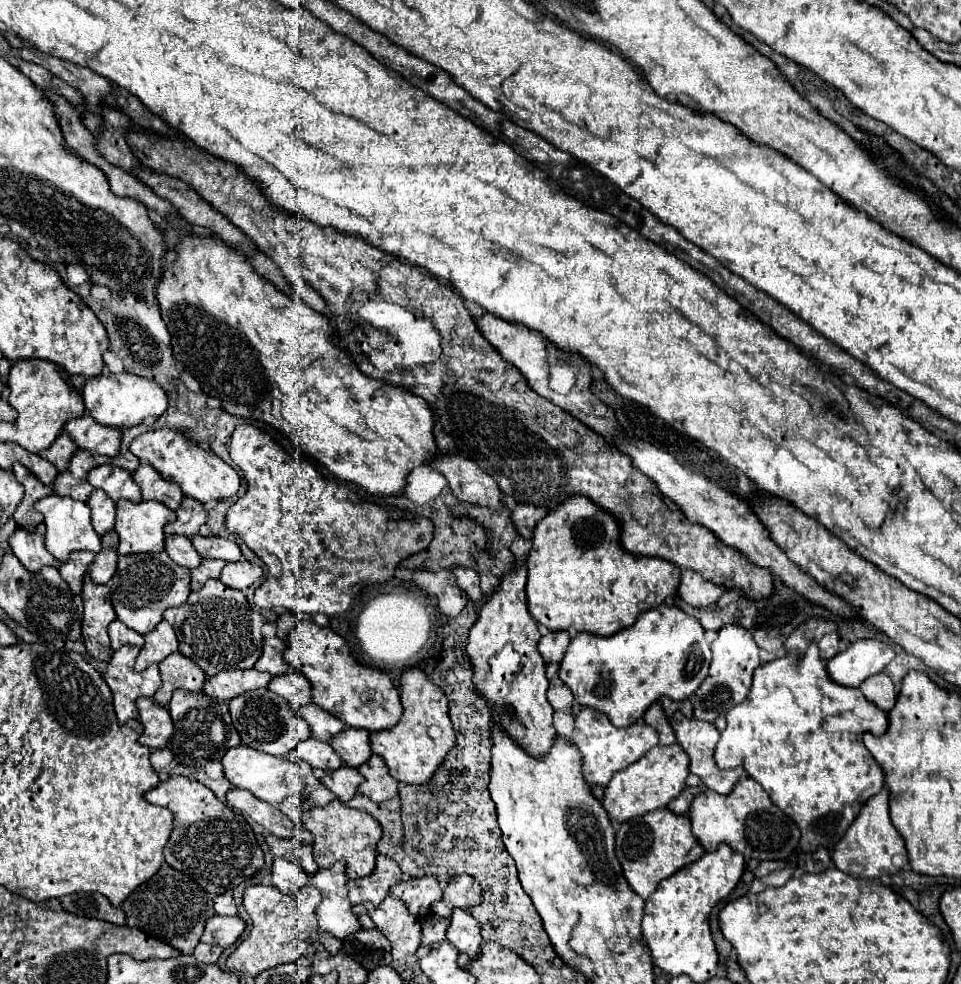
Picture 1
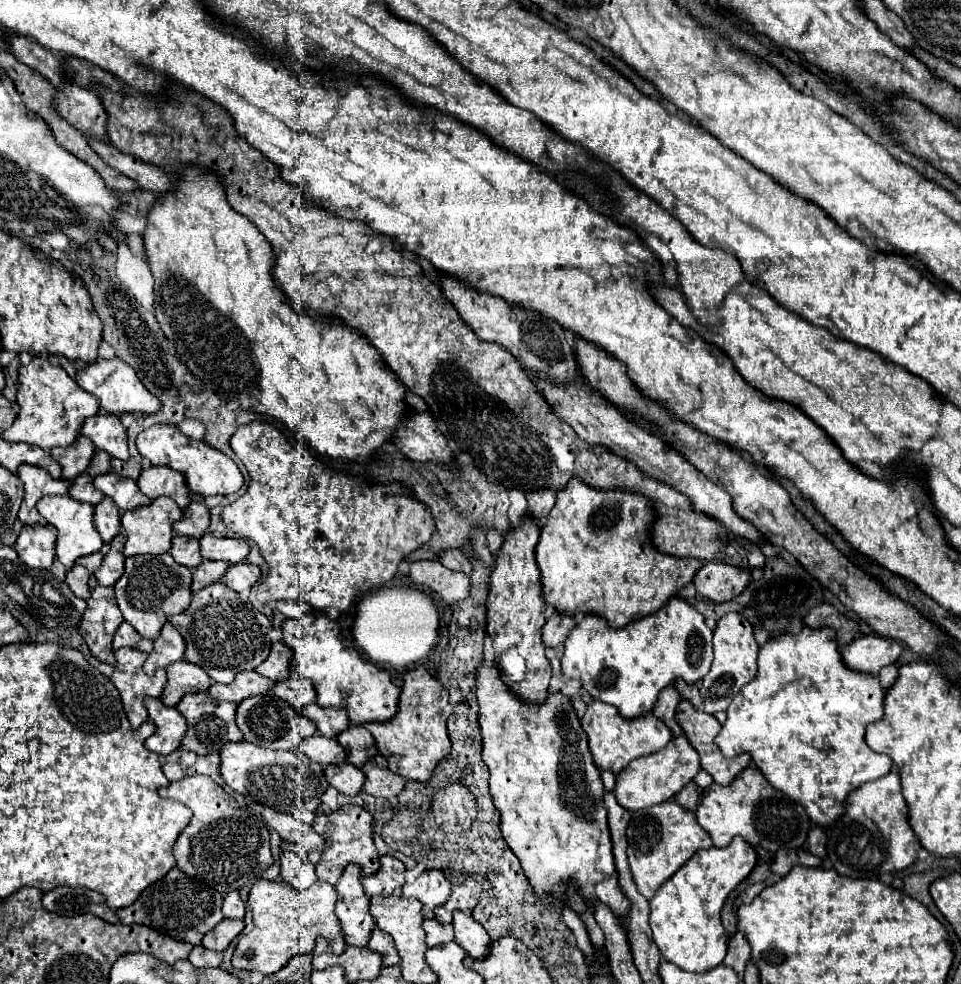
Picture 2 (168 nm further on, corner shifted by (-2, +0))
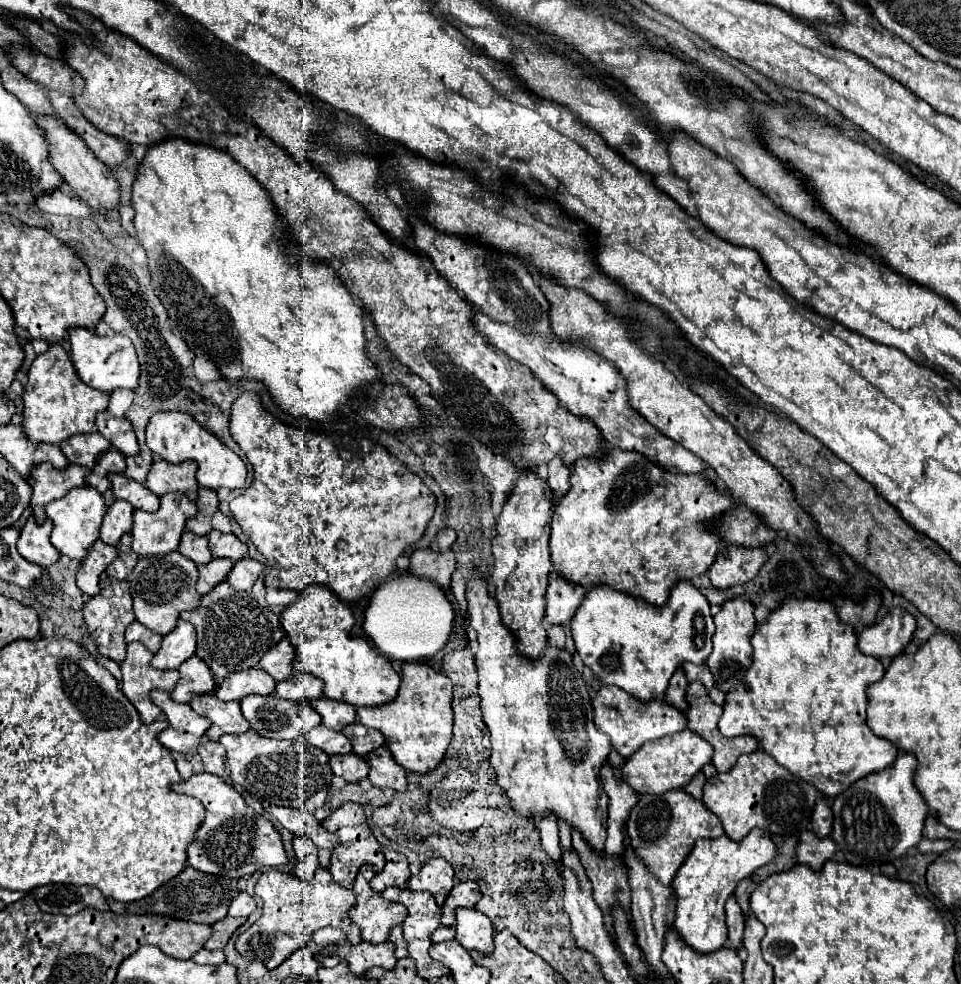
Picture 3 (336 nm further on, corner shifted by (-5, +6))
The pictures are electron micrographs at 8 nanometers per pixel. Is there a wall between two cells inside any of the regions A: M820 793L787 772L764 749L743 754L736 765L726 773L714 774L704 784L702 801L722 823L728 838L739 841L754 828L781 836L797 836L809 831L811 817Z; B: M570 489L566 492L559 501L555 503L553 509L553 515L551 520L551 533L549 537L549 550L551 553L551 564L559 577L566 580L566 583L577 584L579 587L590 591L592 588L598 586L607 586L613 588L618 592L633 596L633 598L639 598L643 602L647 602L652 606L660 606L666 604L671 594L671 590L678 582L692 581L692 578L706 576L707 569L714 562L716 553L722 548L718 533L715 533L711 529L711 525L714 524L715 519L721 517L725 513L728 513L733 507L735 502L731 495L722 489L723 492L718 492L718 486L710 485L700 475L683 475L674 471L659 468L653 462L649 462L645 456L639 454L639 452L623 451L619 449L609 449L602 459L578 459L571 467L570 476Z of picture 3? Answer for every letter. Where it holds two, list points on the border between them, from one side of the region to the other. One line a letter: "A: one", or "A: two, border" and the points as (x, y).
A: one
B: one

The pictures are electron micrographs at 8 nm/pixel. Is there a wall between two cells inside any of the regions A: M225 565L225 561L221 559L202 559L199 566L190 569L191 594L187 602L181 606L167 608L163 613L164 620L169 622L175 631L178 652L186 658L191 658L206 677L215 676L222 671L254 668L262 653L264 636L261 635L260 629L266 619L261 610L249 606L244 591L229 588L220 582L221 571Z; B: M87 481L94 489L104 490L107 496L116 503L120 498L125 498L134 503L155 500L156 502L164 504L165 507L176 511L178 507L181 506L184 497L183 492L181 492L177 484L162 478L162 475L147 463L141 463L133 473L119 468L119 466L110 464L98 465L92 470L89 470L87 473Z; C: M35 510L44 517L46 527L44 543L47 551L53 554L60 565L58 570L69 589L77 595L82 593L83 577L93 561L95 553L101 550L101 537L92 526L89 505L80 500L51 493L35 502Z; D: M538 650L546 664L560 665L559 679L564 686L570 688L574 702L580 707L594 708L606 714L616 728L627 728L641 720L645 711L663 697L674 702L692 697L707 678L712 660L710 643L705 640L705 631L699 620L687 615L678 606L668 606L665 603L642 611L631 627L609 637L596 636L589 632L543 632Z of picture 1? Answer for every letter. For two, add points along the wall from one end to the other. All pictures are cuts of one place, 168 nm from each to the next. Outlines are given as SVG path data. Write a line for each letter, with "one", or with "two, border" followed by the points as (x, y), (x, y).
A: two, border (219, 579), (210, 578), (198, 589), (191, 591)
B: two, border (132, 473), (132, 480), (139, 488), (142, 500)
C: two, border (94, 553), (83, 549), (76, 550), (71, 552), (66, 560), (59, 562)
D: two, border (573, 634), (565, 649), (560, 664)

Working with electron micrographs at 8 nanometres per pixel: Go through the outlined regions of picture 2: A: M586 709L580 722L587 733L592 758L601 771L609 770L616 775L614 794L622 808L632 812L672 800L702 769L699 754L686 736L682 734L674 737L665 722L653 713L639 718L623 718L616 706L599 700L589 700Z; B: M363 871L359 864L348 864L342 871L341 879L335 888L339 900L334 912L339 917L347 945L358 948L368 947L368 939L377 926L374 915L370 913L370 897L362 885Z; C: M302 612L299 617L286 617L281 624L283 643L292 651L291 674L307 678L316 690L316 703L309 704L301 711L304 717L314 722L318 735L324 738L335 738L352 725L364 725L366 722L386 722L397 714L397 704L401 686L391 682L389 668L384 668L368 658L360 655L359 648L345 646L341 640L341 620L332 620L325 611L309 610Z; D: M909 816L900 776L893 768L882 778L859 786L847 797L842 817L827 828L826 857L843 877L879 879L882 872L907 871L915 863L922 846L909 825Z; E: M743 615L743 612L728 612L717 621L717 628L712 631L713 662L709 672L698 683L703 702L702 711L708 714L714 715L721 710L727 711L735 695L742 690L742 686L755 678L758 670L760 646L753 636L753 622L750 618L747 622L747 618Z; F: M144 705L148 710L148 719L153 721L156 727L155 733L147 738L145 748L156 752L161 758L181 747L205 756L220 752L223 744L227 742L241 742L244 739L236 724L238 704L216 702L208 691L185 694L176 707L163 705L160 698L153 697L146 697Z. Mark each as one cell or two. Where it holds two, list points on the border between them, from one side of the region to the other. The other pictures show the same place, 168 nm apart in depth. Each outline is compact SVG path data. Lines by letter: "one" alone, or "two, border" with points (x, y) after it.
A: two, border (674, 738), (657, 751), (636, 757), (615, 774)
B: one
C: two, border (315, 703), (341, 708), (347, 714), (352, 724)
D: one
E: one
F: two, border (176, 707), (187, 723), (186, 732), (181, 741), (182, 746)

